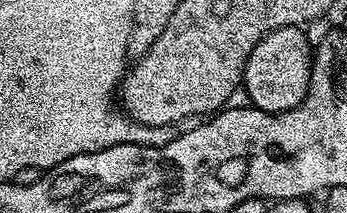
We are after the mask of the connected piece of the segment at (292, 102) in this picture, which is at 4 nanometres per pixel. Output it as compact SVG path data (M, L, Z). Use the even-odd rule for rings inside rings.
M284 26L280 30L272 30L252 50L242 75L242 84L246 89L250 104L265 112L287 112L302 103L310 85L310 65L312 63L312 45L301 27Z

